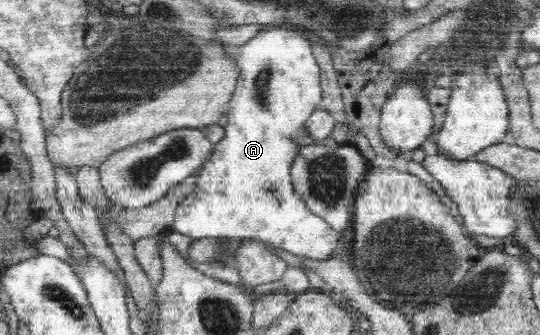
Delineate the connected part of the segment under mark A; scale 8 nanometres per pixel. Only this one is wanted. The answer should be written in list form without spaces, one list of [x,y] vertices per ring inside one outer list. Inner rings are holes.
[[[274,29],[270,31],[272,35],[256,35],[239,46],[238,57],[235,59],[235,64],[238,66],[240,73],[237,76],[237,84],[231,100],[227,105],[228,124],[225,128],[225,135],[219,143],[215,145],[215,152],[207,159],[206,163],[196,174],[197,184],[178,205],[175,211],[175,222],[172,230],[188,235],[193,239],[204,238],[231,238],[241,241],[246,238],[256,238],[262,240],[264,243],[271,244],[274,247],[279,247],[292,253],[298,257],[304,257],[306,260],[327,260],[328,257],[340,254],[340,231],[332,228],[330,224],[320,216],[317,216],[311,209],[307,208],[306,202],[302,197],[298,196],[295,192],[289,169],[293,163],[293,158],[296,157],[297,151],[302,147],[296,143],[295,139],[298,137],[308,136],[305,133],[304,124],[306,120],[312,115],[312,112],[317,109],[318,104],[322,99],[322,88],[320,83],[320,68],[318,62],[315,60],[312,45],[308,39],[304,39],[302,35],[286,35],[286,29]]]

